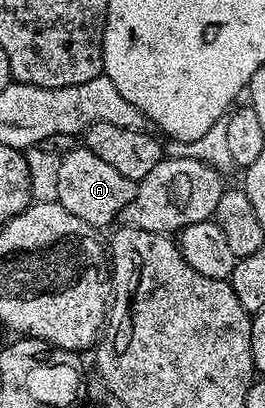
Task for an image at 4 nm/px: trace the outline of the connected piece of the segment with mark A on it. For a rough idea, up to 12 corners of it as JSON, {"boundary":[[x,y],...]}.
{"boundary":[[86,148],[60,157],[65,212],[96,228],[122,215],[137,183]]}

